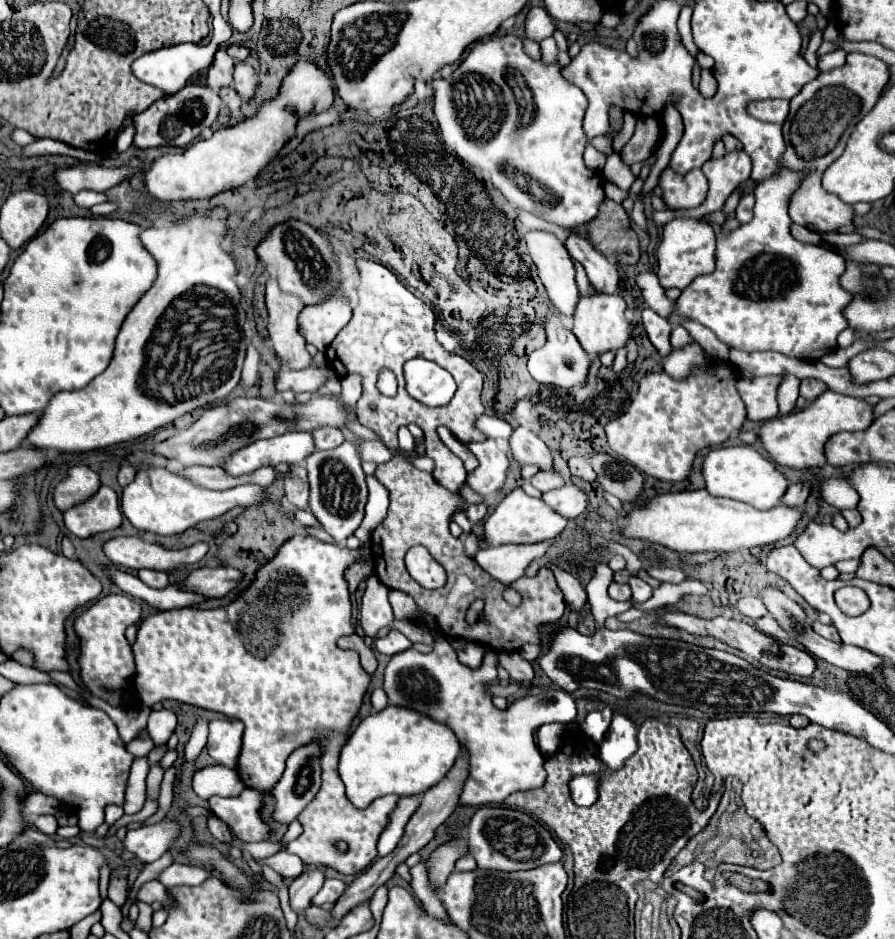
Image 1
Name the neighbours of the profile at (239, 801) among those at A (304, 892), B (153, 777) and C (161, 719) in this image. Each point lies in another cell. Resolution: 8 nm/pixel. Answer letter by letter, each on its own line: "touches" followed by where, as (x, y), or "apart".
A: apart
B: apart
C: apart

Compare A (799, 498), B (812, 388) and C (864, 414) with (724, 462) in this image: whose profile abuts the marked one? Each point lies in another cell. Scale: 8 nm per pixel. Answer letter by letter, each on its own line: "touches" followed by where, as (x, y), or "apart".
A: touches (784, 493)
B: apart
C: touches (773, 461)

